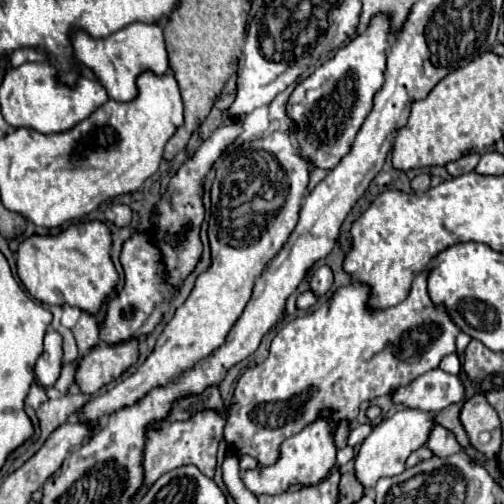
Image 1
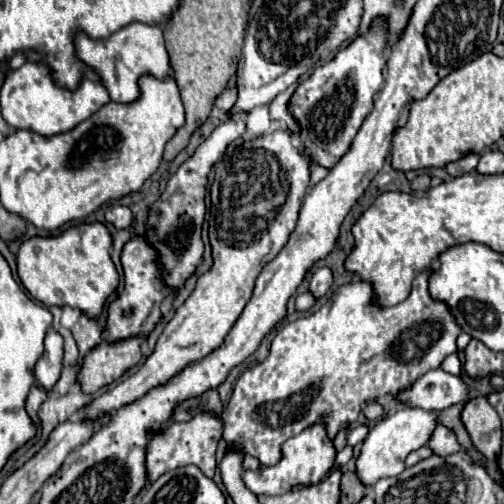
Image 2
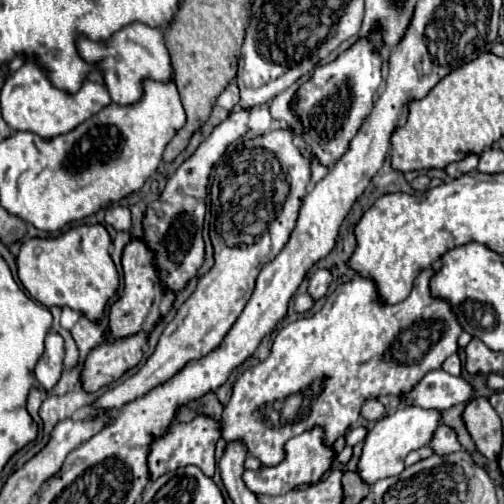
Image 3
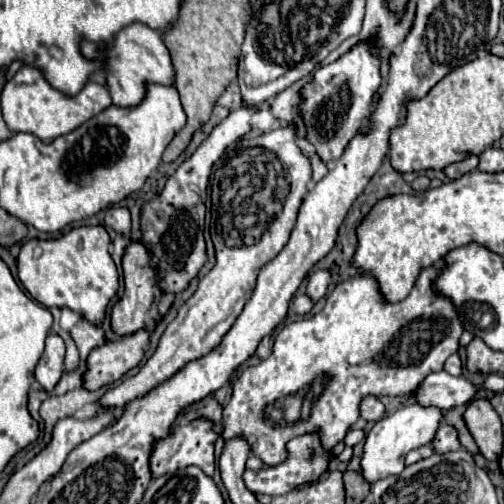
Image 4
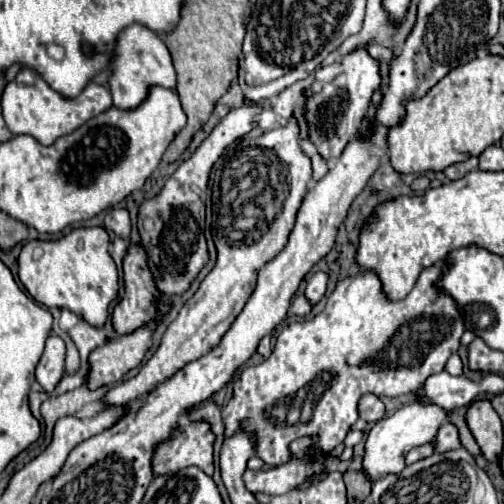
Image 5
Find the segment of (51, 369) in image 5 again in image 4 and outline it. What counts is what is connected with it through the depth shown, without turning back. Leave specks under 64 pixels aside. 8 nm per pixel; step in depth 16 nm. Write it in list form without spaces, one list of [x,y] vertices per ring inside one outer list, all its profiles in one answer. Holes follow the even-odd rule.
[[[50,332],[46,338],[46,350],[40,362],[36,364],[36,380],[46,392],[52,392],[62,372],[64,372],[64,340],[58,334]]]

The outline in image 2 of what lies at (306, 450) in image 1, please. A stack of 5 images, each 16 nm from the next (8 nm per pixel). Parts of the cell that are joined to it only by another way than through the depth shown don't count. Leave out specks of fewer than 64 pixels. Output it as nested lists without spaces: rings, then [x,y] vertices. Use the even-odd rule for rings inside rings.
[[[316,422],[308,428],[304,428],[300,434],[288,438],[282,444],[282,458],[274,466],[260,466],[256,470],[246,470],[244,472],[244,484],[250,492],[256,496],[260,494],[284,494],[292,486],[310,486],[318,484],[334,466],[336,462],[336,448],[332,438],[328,436],[326,422]]]

